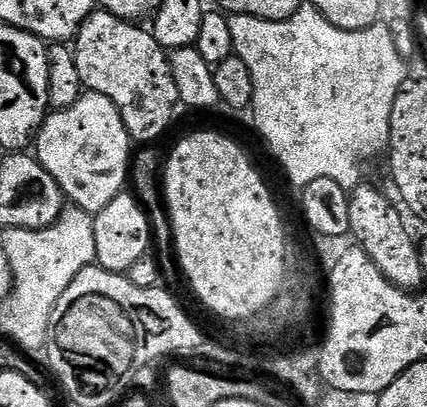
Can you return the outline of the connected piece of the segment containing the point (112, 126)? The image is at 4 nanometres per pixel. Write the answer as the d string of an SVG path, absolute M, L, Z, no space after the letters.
M85 91L77 103L48 112L33 138L33 153L41 167L53 175L64 198L74 208L94 215L124 192L129 181L133 142L121 119L121 111L113 107L111 100L100 93Z

